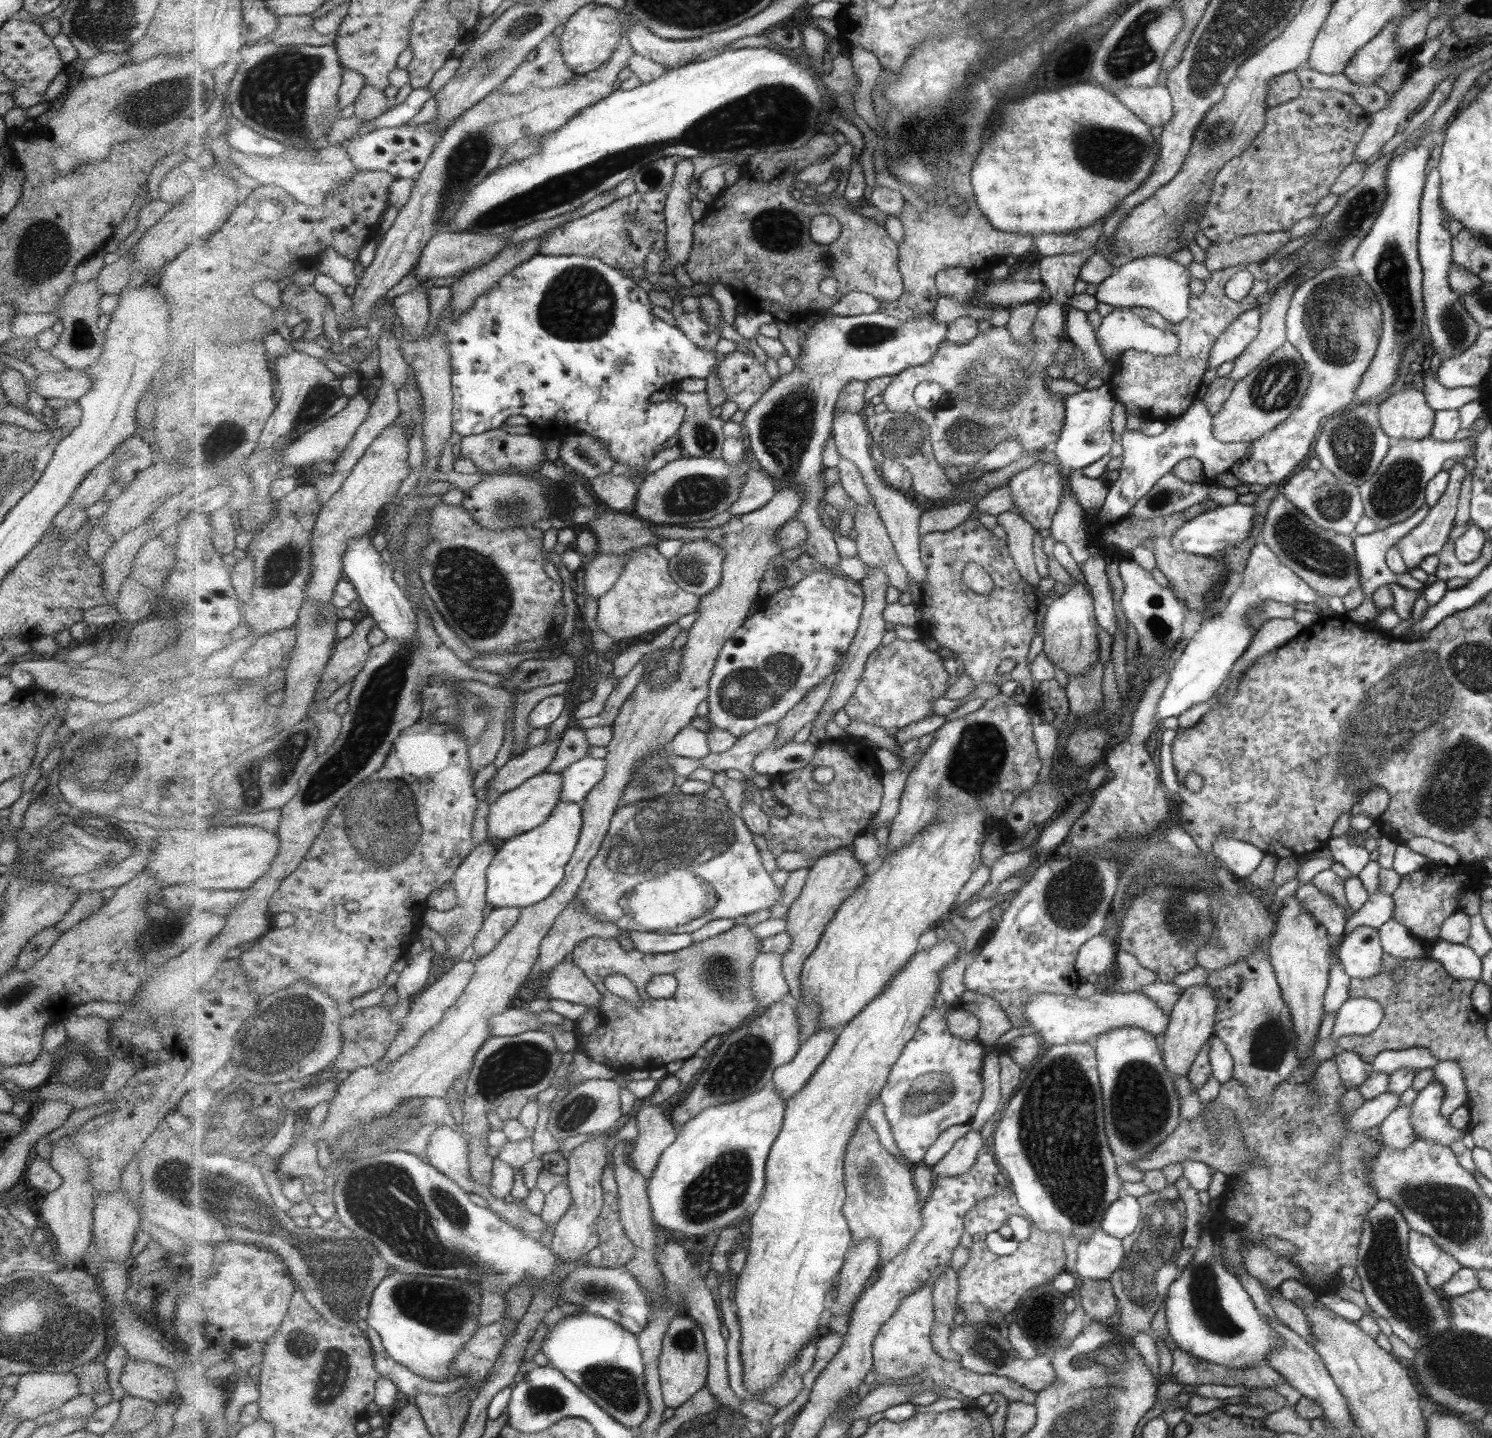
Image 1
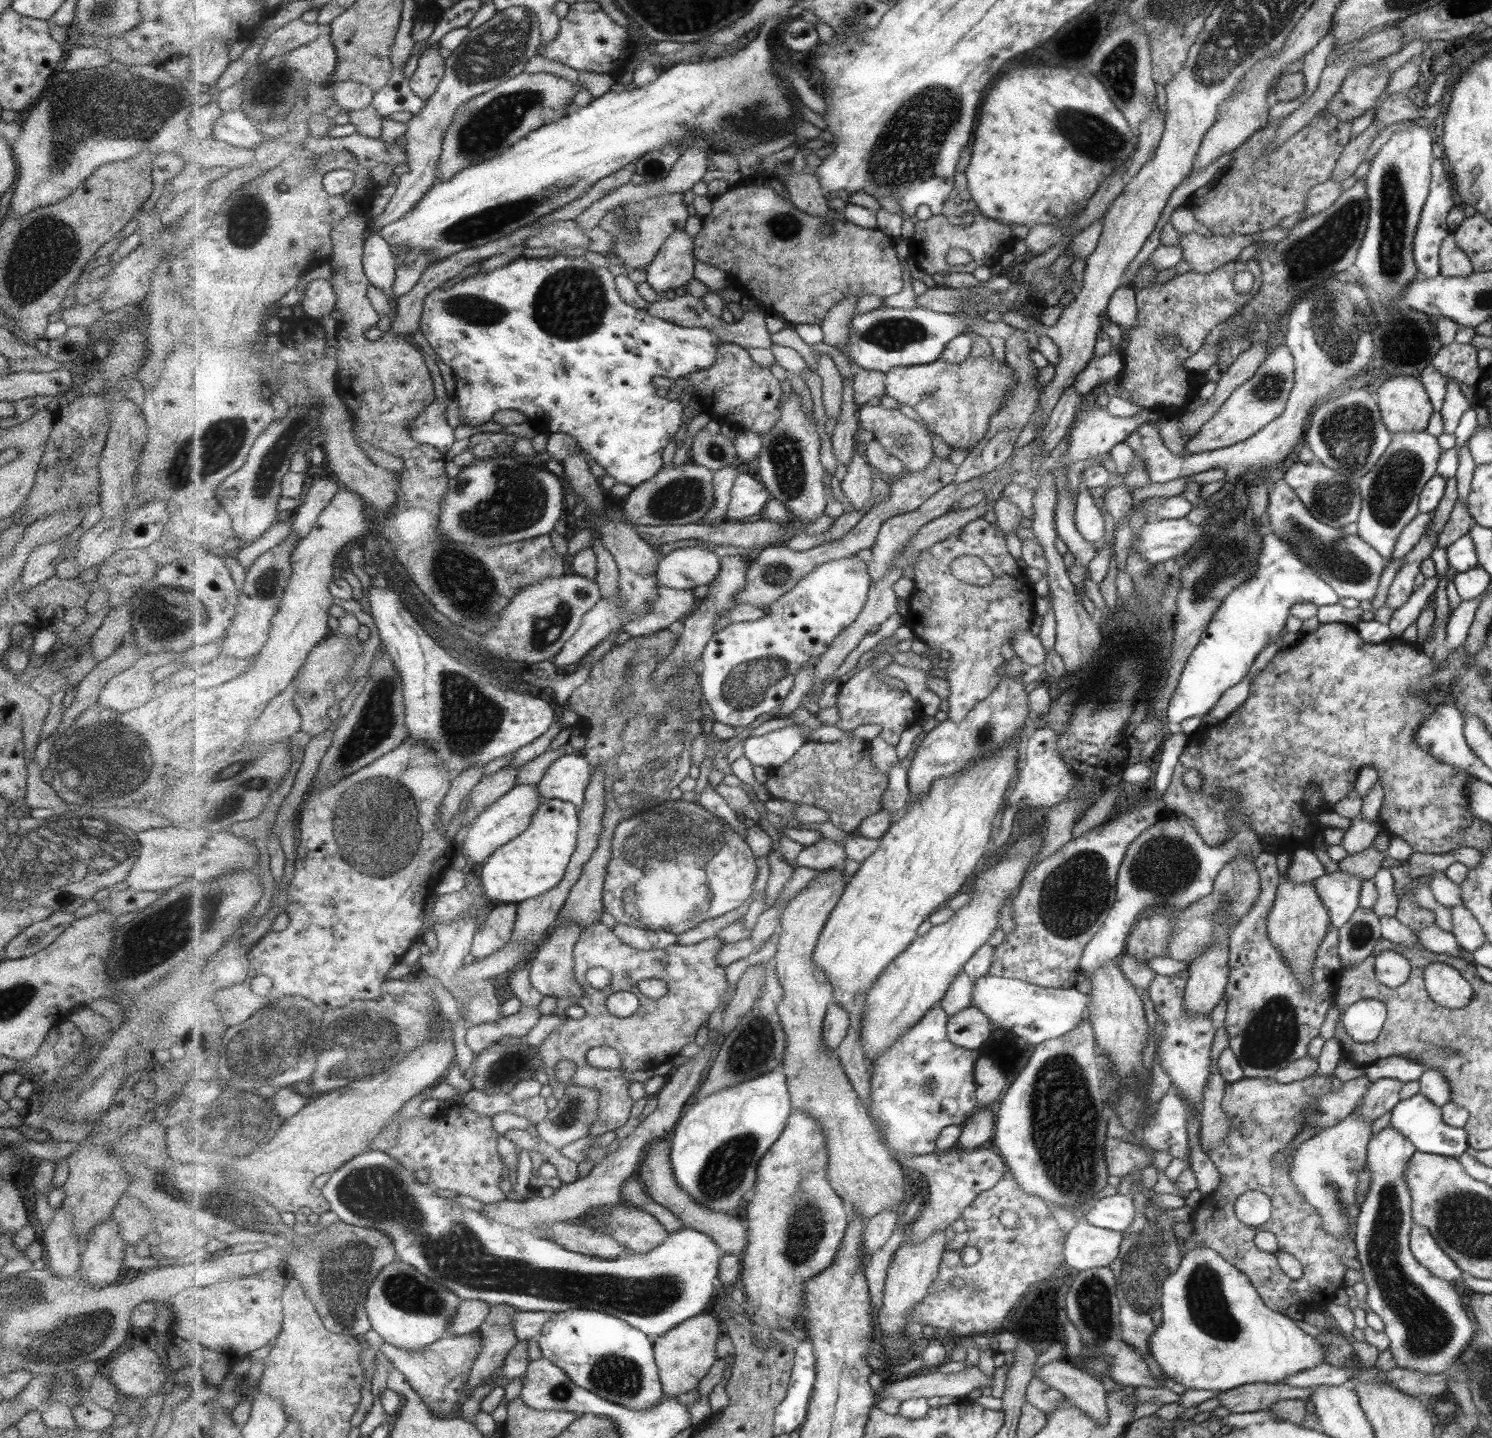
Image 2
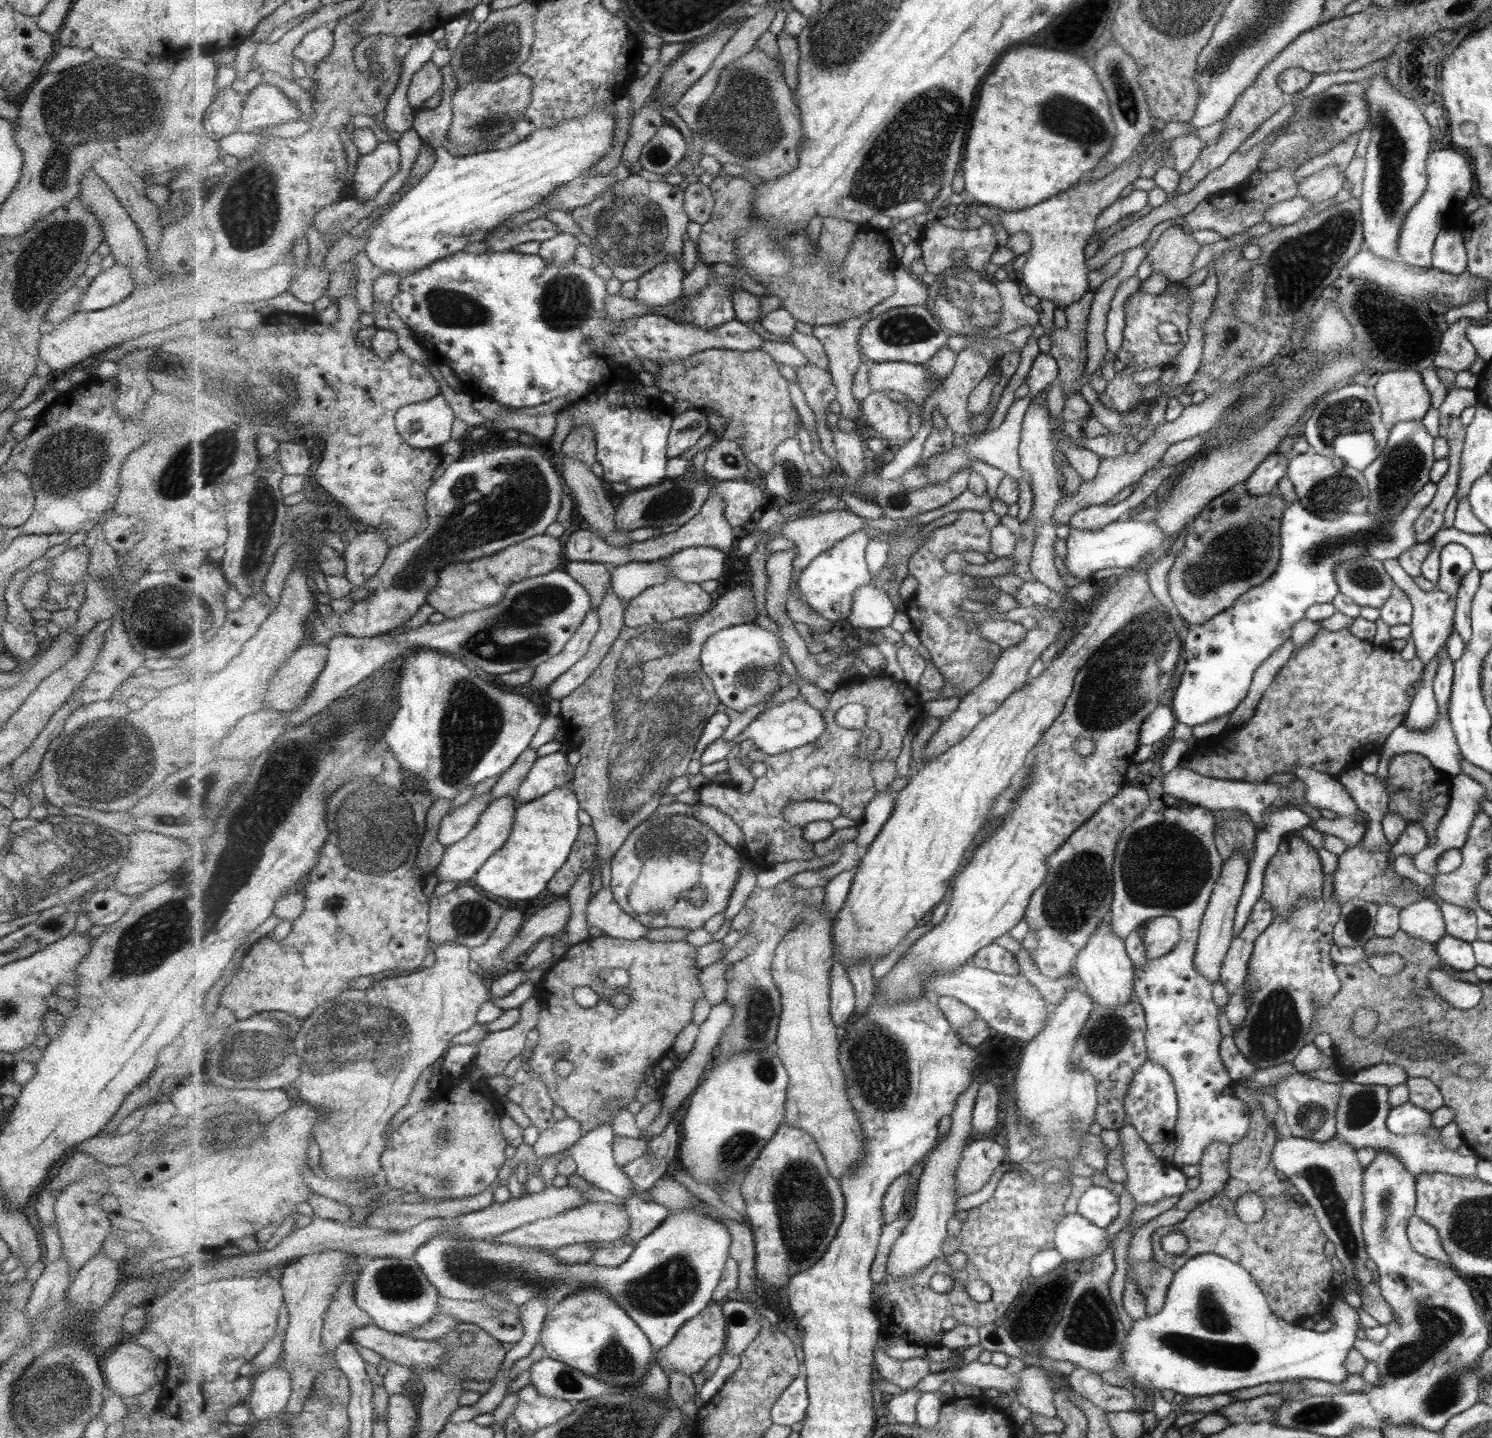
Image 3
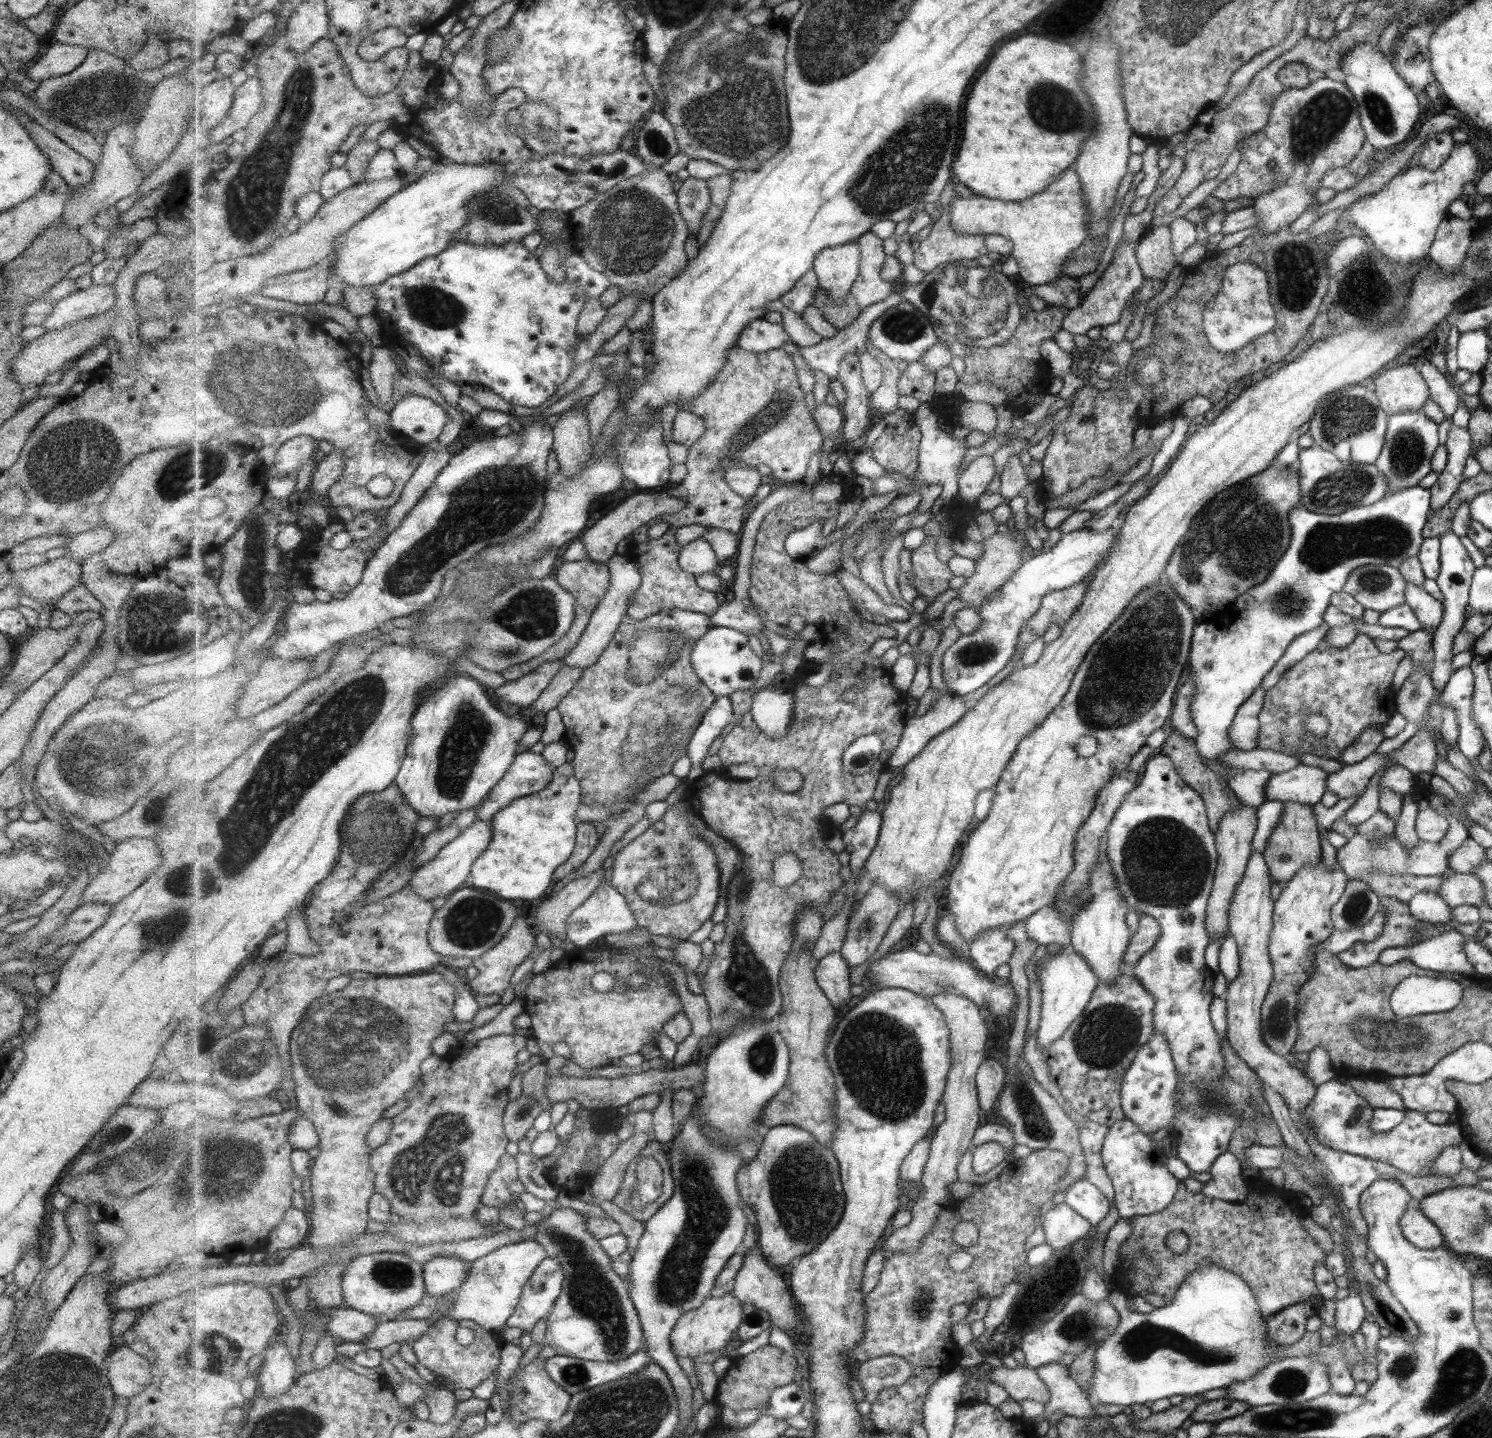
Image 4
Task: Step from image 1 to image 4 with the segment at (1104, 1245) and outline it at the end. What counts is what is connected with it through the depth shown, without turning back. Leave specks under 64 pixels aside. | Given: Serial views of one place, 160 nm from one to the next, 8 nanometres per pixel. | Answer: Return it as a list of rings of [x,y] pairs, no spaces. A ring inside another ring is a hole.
[[[1057,1203],[1053,1209],[1045,1213],[1041,1226],[1044,1241],[1052,1249],[1061,1249],[1073,1242],[1081,1240],[1093,1232],[1090,1221],[1079,1216],[1069,1205]]]

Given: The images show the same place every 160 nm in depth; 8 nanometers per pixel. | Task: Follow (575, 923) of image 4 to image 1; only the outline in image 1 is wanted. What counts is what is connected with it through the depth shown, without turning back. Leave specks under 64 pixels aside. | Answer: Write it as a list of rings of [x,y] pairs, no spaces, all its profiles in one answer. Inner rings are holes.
[[[657,932],[629,933],[635,949],[641,952],[667,954],[689,948],[694,943],[691,933],[659,934]]]

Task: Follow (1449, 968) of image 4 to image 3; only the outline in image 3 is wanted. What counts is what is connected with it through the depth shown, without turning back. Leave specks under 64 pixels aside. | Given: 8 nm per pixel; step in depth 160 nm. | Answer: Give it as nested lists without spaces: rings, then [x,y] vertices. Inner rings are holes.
[[[1444,934],[1435,946],[1437,956],[1443,961],[1443,964],[1455,970],[1467,972],[1476,965],[1472,946],[1468,942]]]

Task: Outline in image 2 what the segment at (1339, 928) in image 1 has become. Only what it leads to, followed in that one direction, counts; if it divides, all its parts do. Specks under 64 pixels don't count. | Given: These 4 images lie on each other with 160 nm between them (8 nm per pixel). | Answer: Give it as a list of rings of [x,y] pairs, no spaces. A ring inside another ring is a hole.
[[[1334,870],[1331,874],[1323,874],[1311,881],[1317,889],[1317,895],[1329,910],[1333,928],[1342,928],[1354,915],[1358,908],[1361,876],[1351,876],[1350,873]]]

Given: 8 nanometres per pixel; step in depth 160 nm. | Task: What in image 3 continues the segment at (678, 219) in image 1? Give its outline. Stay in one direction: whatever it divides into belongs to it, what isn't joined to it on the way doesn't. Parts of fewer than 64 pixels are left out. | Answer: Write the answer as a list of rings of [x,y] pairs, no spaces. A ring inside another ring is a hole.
[[[671,257],[638,279],[637,302],[665,307],[683,298],[685,271],[679,259]]]

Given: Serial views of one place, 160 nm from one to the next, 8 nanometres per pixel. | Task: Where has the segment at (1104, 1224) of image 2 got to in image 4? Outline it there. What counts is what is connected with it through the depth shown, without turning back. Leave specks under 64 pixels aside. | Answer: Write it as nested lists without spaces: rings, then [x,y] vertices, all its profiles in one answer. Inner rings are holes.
[[[1086,1179],[1073,1182],[1065,1193],[1064,1203],[1069,1205],[1079,1216],[1090,1221],[1095,1228],[1099,1220],[1107,1214],[1109,1202],[1093,1184]]]

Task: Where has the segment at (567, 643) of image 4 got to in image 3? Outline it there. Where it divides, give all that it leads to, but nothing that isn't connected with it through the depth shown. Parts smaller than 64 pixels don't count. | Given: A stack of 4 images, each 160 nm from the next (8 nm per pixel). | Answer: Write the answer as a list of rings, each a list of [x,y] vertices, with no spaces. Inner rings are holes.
[[[569,561],[563,570],[578,580],[592,596],[593,611],[603,602],[607,590],[612,587],[611,568],[598,562]]]

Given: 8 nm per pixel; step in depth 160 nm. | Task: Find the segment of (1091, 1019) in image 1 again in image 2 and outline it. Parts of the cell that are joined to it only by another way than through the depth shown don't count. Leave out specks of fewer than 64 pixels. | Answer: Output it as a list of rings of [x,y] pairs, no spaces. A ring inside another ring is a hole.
[[[983,976],[976,979],[972,1006],[979,1007],[993,1022],[998,1024],[1000,1031],[1009,1030],[1013,1037],[1021,1037],[1026,1044],[1045,1043],[1046,1040],[1059,1038],[1066,1035],[1073,1028],[1078,1027],[1090,1012],[1090,996],[1086,995],[1083,988],[1045,988],[1039,985],[1029,984],[1023,980],[1010,979],[998,976]]]

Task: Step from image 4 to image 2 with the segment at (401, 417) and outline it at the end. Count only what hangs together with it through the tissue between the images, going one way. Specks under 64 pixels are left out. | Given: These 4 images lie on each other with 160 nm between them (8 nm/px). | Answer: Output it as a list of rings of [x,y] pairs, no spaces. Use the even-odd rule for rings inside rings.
[[[407,332],[407,339],[409,339],[408,344],[423,354],[423,360],[431,372],[431,378],[433,378],[437,397],[437,400],[425,412],[422,412],[411,426],[408,426],[409,432],[417,442],[435,446],[439,452],[445,454],[455,444],[455,430],[446,417],[451,397],[445,390],[445,382],[443,382],[443,376],[439,373],[436,363],[429,357],[429,354],[419,348],[419,344],[413,339],[413,334]]]

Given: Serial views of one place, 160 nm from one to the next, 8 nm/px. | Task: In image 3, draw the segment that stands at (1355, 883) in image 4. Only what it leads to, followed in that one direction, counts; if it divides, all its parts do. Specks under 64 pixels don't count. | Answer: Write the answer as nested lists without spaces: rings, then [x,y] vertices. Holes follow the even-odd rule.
[[[1355,898],[1341,906],[1341,918],[1333,931],[1334,945],[1363,947],[1374,936],[1379,906]]]

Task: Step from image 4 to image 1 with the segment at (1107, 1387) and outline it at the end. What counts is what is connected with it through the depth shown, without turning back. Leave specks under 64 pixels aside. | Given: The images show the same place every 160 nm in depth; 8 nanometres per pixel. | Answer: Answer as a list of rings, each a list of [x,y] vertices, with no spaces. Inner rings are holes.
[[[1202,1233],[1191,1263],[1165,1291],[1167,1332],[1176,1350],[1183,1349],[1200,1361],[1227,1367],[1238,1375],[1249,1367],[1267,1362],[1270,1352],[1282,1340],[1271,1331],[1267,1321],[1263,1321],[1234,1274],[1213,1258],[1215,1249],[1211,1235]]]

